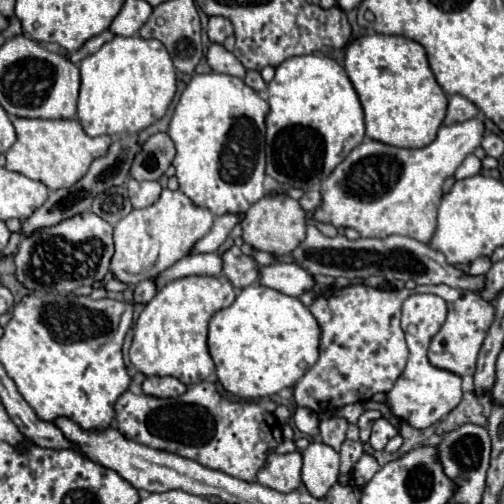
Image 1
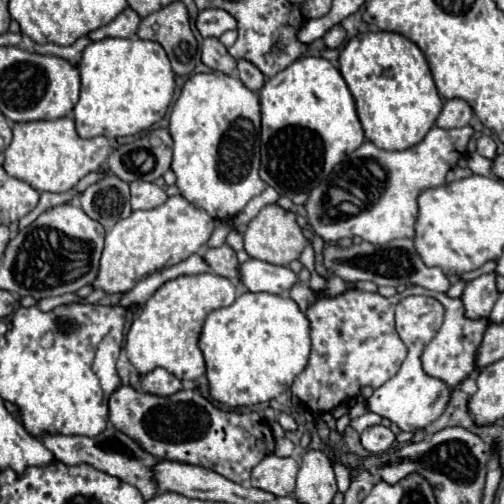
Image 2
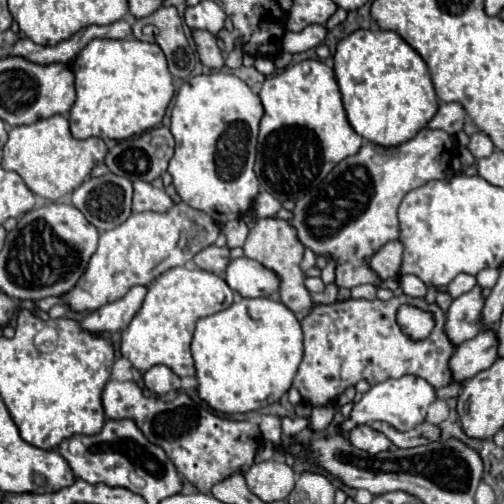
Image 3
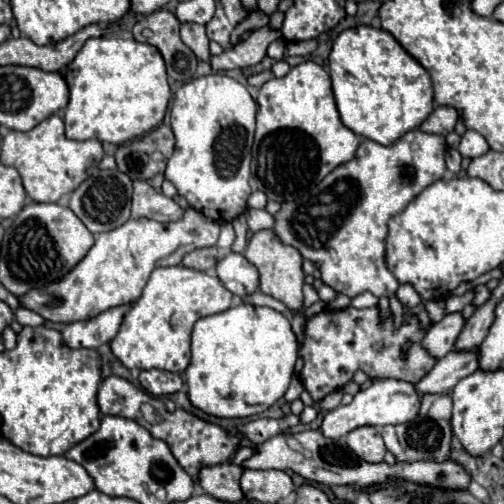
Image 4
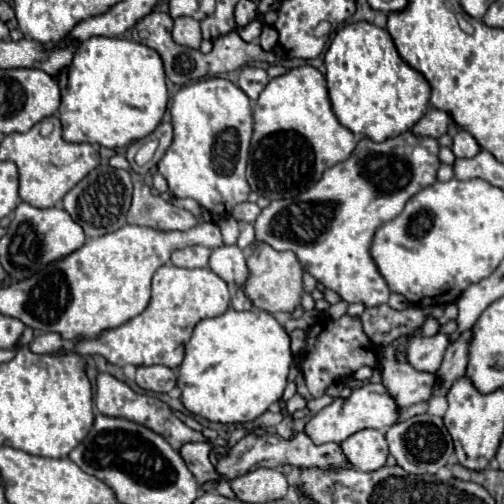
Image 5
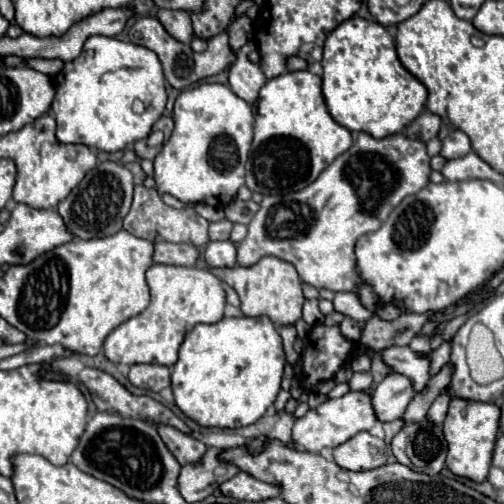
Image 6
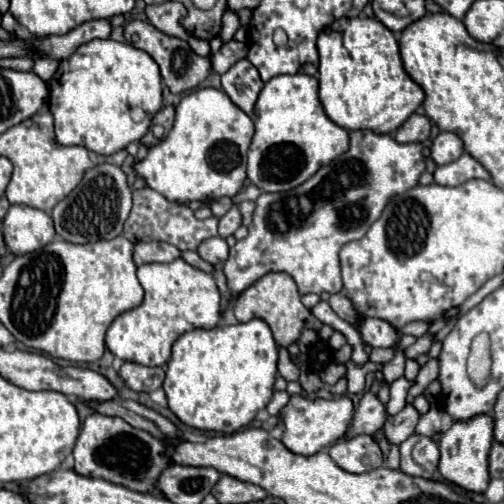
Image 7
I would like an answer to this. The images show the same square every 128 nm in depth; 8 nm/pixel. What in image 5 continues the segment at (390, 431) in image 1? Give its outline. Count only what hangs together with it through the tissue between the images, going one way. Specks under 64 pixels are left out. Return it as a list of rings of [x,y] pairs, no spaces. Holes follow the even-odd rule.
[[[360,430],[340,444],[350,466],[358,470],[378,470],[386,464],[388,444],[378,430]]]

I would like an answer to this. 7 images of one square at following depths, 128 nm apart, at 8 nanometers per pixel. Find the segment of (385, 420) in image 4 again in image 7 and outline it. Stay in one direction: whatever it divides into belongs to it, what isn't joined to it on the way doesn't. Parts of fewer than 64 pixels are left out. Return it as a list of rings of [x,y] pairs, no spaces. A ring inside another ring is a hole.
[[[292,394],[288,404],[280,410],[278,424],[284,426],[282,444],[294,454],[312,456],[322,448],[336,444],[344,436],[348,424],[352,422],[352,412],[354,412],[352,400],[346,396],[334,400],[322,400],[322,398],[308,398],[304,394]]]

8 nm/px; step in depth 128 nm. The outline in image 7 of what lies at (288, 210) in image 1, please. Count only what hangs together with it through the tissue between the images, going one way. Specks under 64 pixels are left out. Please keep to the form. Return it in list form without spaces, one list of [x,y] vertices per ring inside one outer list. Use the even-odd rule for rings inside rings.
[[[186,250],[186,252],[182,252],[182,260],[186,260],[190,266],[194,266],[194,268],[200,268],[200,270],[204,270],[204,272],[208,272],[208,270],[212,270],[212,264],[208,264],[208,262],[204,262],[196,252],[192,252],[192,250]],[[272,272],[268,276],[262,276],[252,288],[242,292],[240,300],[236,300],[236,304],[234,304],[234,314],[236,314],[238,322],[250,322],[252,318],[262,318],[270,326],[274,340],[282,348],[288,348],[290,344],[294,344],[300,338],[306,324],[320,324],[312,316],[312,312],[302,306],[294,280],[282,272]]]

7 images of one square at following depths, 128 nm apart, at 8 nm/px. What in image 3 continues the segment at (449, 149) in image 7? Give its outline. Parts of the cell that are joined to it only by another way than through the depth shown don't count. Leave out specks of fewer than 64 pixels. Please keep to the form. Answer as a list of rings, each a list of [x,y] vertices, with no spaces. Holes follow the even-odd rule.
[[[476,132],[476,134],[470,136],[468,150],[472,152],[472,156],[476,160],[480,160],[480,158],[486,158],[486,156],[490,156],[494,152],[494,144],[492,144],[492,140],[484,132]]]

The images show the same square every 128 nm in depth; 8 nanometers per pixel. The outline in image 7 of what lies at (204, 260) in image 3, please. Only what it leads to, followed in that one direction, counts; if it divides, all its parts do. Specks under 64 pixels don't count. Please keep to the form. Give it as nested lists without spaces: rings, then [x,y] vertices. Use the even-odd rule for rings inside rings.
[[[134,242],[134,264],[142,266],[148,262],[172,262],[180,258],[180,250],[166,242]]]

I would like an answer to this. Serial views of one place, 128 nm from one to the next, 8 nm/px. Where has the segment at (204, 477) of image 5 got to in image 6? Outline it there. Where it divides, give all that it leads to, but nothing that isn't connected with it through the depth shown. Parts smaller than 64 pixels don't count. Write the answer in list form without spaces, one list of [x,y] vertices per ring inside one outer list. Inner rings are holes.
[[[158,424],[156,428],[158,428],[162,442],[168,446],[168,450],[176,456],[176,460],[180,464],[198,462],[202,458],[202,454],[206,452],[206,446],[200,440],[196,440],[196,438],[168,426],[168,424]]]

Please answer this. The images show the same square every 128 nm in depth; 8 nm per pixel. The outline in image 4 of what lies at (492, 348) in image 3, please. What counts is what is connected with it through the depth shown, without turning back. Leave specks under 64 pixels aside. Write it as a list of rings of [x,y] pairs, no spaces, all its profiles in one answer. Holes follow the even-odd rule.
[[[448,352],[444,360],[438,360],[436,366],[414,384],[416,392],[426,394],[444,394],[450,392],[462,378],[476,372],[476,354],[474,352]]]

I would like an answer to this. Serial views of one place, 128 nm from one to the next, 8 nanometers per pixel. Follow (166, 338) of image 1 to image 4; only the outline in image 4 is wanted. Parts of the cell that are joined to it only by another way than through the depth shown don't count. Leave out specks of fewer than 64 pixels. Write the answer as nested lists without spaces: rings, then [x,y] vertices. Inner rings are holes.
[[[170,266],[156,268],[138,302],[124,316],[116,338],[110,342],[112,354],[126,366],[138,370],[168,370],[184,372],[190,364],[190,334],[198,318],[218,314],[230,308],[232,292],[208,272]]]

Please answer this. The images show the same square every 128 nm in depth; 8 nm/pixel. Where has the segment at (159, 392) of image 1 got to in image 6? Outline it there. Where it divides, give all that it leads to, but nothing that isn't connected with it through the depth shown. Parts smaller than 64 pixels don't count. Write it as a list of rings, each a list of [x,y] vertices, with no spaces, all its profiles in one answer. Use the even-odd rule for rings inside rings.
[[[136,364],[130,366],[128,380],[138,388],[160,392],[162,388],[170,386],[170,368],[158,364]]]

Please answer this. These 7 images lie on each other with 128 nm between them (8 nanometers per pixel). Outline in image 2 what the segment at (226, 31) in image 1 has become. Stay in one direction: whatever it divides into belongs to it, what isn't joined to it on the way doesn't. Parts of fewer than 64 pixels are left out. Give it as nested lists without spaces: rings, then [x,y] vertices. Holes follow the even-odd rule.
[[[206,8],[206,10],[198,12],[196,28],[198,28],[198,32],[204,38],[206,36],[220,38],[226,30],[234,30],[236,28],[236,20],[228,12],[220,10],[220,8]]]

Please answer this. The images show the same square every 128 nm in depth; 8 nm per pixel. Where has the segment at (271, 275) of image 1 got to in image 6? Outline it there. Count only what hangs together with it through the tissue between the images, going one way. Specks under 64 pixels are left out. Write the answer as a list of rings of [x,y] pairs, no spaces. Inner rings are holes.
[[[222,240],[222,242],[208,242],[208,246],[204,248],[204,258],[210,266],[228,266],[234,268],[236,266],[236,246],[230,240]]]

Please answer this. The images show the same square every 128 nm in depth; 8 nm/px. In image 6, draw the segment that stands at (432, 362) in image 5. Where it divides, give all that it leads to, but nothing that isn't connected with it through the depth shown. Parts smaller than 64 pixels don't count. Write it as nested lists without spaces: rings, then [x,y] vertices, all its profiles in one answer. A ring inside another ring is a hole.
[[[390,346],[380,352],[382,362],[398,374],[404,374],[412,380],[414,390],[422,392],[426,382],[430,380],[428,374],[428,358],[418,358],[408,346]]]

